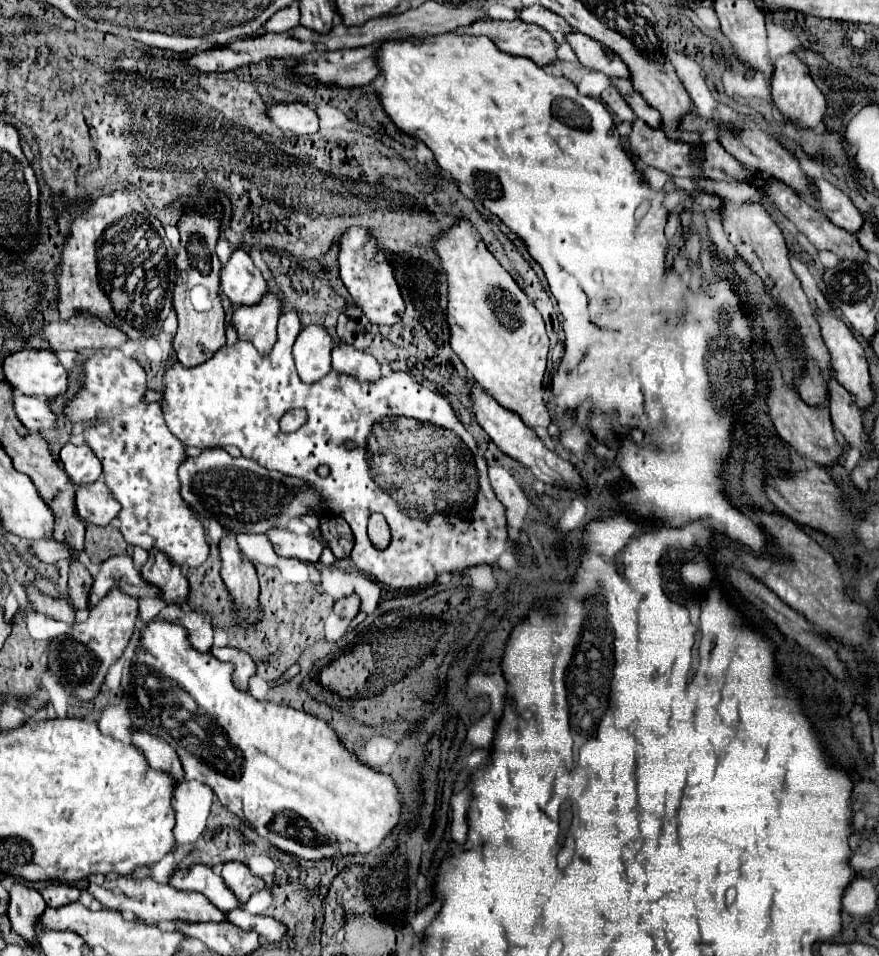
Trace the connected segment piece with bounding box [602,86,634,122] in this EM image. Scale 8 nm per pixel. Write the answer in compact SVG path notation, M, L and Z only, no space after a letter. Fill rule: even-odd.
M610 86L610 88L606 88L604 92L602 92L602 102L610 108L610 112L618 118L618 120L630 120L630 118L634 118L634 112L630 110L630 106L626 104L626 100L618 94L618 90L614 90L614 86Z

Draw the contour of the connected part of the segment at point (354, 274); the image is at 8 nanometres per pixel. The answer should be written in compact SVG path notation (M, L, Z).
M350 228L340 242L340 278L348 288L352 300L364 310L368 320L376 326L400 322L404 314L404 300L394 280L394 270L386 256L376 250L376 240L362 228Z

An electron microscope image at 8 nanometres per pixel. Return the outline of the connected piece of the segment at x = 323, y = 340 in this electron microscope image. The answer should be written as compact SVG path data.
M306 326L294 342L296 370L302 382L314 384L330 372L330 352L334 340L322 326Z

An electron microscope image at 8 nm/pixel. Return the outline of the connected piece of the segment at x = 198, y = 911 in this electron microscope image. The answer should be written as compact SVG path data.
M114 876L108 878L102 886L90 882L88 892L106 908L118 910L118 912L132 912L138 920L144 920L148 924L160 924L160 922L226 922L226 916L222 910L214 908L210 900L198 892L184 892L174 890L168 884L158 884L150 878L132 878L132 876Z

